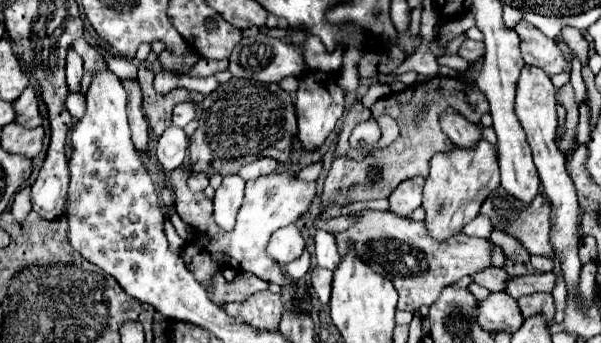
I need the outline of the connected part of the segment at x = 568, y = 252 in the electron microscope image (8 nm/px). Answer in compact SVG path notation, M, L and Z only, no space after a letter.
M523 66L519 80L517 80L517 94L515 94L515 116L521 122L527 142L533 150L533 162L539 170L539 178L543 184L543 192L553 208L551 222L551 242L555 248L555 254L559 256L563 264L563 274L567 282L567 290L573 292L575 284L579 280L579 270L581 262L577 256L577 224L579 224L579 204L577 204L577 194L575 186L565 172L565 156L559 152L555 144L555 128L557 128L557 110L555 110L555 86L551 84L549 76L535 68L535 66Z

